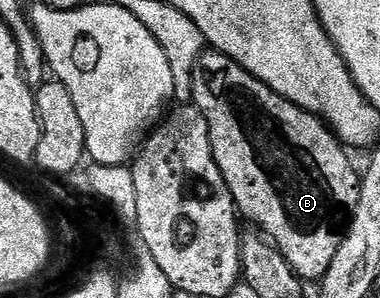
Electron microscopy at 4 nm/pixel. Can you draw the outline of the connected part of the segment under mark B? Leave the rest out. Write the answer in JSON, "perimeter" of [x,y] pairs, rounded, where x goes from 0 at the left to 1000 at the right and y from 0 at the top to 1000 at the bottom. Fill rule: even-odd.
{"perimeter":[[[545,161],[529,185],[511,228],[511,309],[505,315],[508,362],[521,366],[537,386],[547,413],[547,440],[558,466],[558,520],[589,587],[589,614],[600,614],[605,651],[616,685],[634,725],[658,742],[671,742],[676,765],[734,836],[747,856],[753,879],[774,899],[774,913],[795,933],[797,946],[845,946],[850,923],[874,896],[874,866],[900,812],[900,789],[911,779],[916,732],[926,711],[926,691],[942,674],[947,654],[947,581],[932,570],[932,554],[921,544],[924,517],[913,490],[903,487],[879,453],[879,436],[847,403],[845,393],[826,389],[792,366],[784,352],[771,352],[758,332],[747,332],[726,305],[716,305],[684,265],[674,265],[637,218],[624,218],[600,185],[589,185],[576,164]]]}

